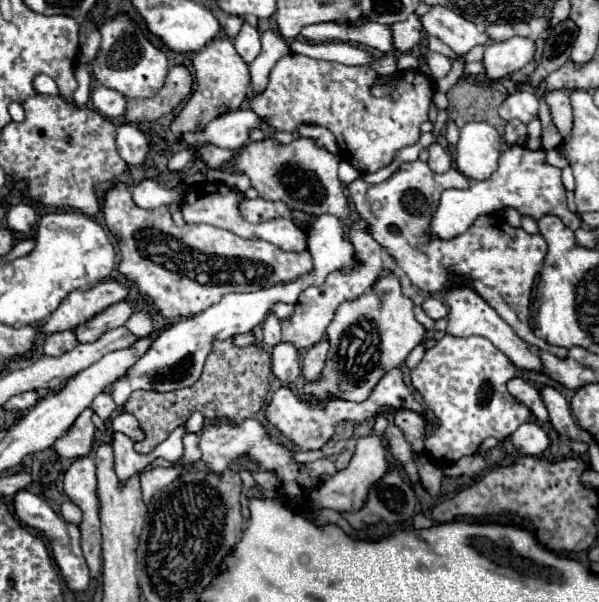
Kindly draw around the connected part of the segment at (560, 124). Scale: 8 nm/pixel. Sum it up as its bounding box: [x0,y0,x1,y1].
[543,91,573,139]

